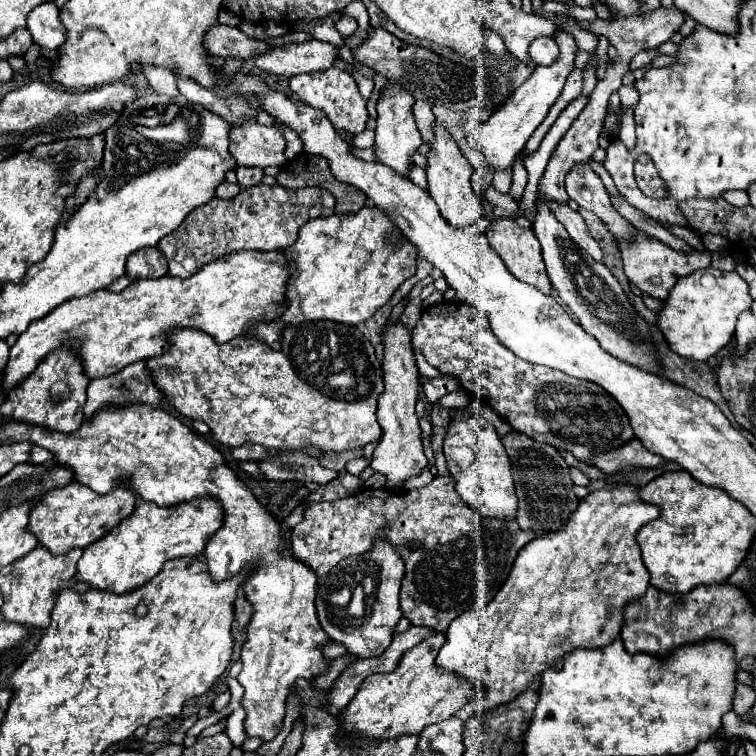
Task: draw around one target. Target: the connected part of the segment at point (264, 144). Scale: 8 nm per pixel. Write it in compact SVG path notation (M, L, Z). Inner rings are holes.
M254 117L240 121L230 127L230 153L238 167L260 167L284 165L284 135L278 127L260 125Z

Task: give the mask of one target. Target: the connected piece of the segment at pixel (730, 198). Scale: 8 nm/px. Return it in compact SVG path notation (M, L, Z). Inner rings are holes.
M726 191L722 197L734 207L746 207L748 205L748 193L746 191Z

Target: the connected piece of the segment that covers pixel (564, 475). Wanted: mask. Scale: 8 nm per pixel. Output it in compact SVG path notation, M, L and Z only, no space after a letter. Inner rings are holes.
M520 431L502 435L502 445L512 461L512 473L518 497L516 521L522 531L532 531L536 537L550 531L558 531L574 513L580 499L574 493L574 481L570 477L570 465L564 461L560 451L550 443L538 443Z

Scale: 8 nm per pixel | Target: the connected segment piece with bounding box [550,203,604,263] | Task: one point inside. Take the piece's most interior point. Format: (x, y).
(572, 220)

